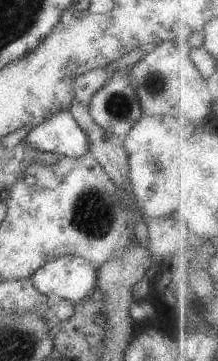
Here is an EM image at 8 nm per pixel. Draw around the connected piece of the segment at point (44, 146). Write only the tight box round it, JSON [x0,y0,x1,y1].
[23,110,88,157]

